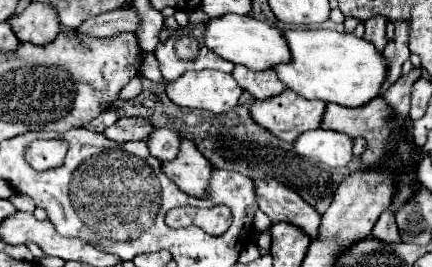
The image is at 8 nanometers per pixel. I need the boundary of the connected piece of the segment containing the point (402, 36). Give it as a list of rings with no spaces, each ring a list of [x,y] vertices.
[[[396,23],[396,35],[392,41],[388,41],[388,45],[384,47],[382,55],[386,59],[386,67],[388,67],[388,77],[386,77],[386,83],[382,85],[382,91],[380,95],[386,93],[386,89],[398,79],[400,75],[400,69],[404,65],[404,61],[408,61],[411,53],[408,53],[408,27],[406,23]]]

